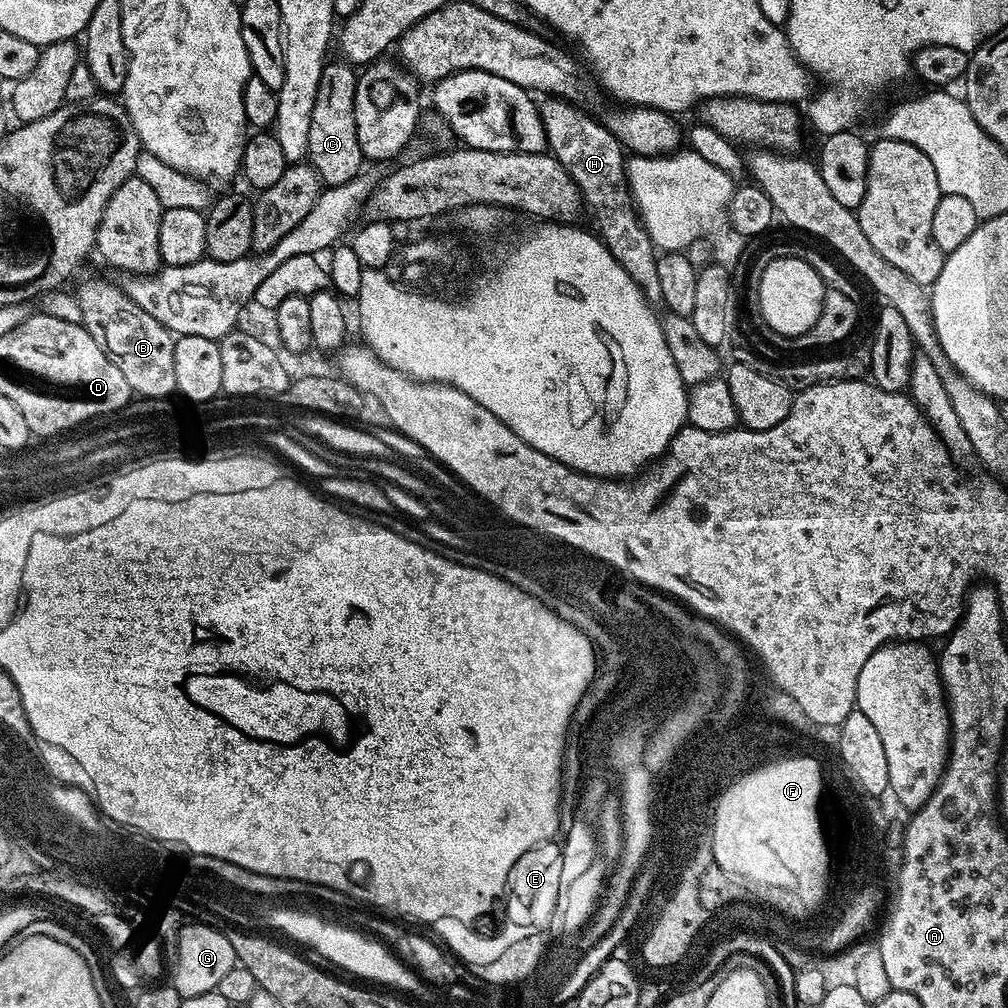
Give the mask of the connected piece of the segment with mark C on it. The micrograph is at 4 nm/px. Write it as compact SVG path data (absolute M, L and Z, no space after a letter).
M347 62L325 63L318 86L318 98L314 100L314 114L310 116L310 146L307 163L320 175L325 185L345 184L361 175L366 161L362 146L358 146L358 130L354 124L354 100L357 69Z

